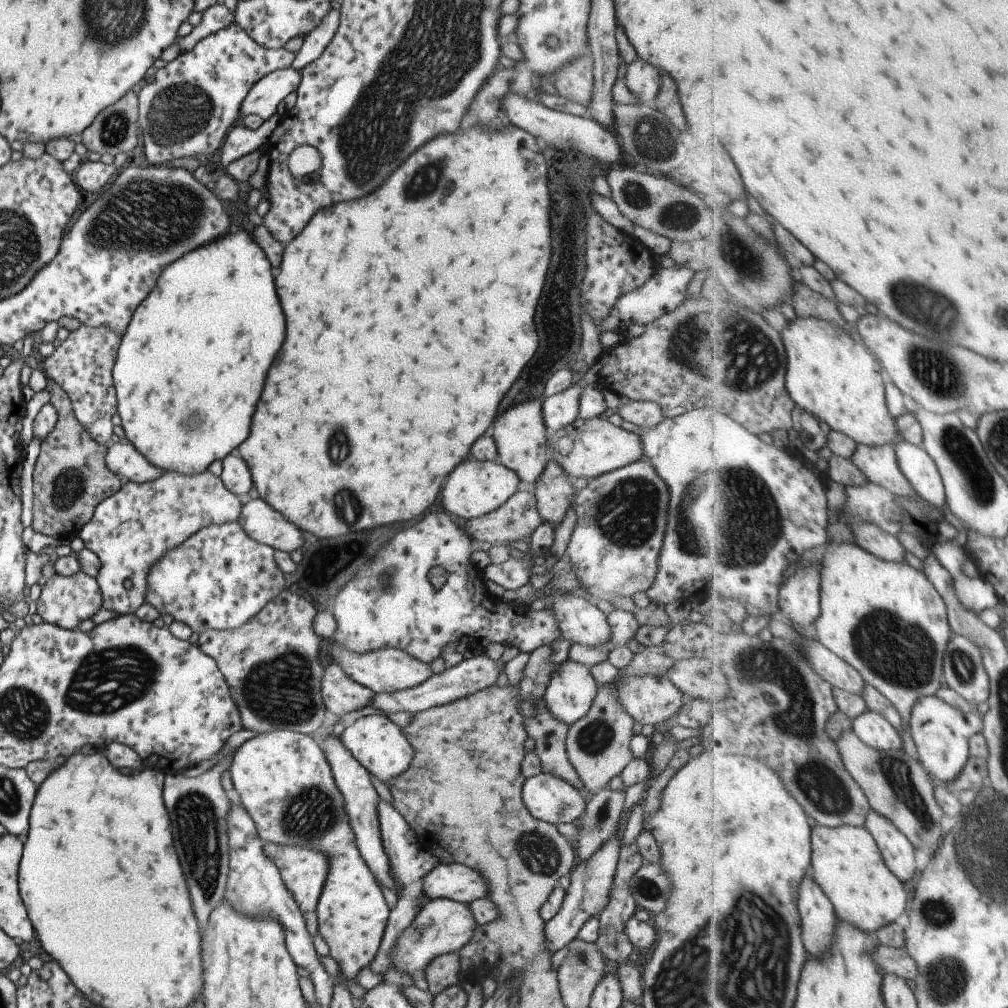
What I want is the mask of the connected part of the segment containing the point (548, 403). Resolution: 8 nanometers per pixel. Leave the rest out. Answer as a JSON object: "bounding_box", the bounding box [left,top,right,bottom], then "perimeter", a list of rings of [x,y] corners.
{"bounding_box":[541,356,603,430],"perimeter":[[[603,356],[600,357],[589,369],[586,368],[583,374],[578,374],[571,386],[563,392],[543,397],[541,416],[543,416],[545,429],[559,430],[575,420],[575,417],[578,416],[579,394],[585,386],[596,384],[603,358]]]}

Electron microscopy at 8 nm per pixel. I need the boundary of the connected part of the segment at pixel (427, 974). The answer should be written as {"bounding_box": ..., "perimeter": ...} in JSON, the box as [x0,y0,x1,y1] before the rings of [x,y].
{"bounding_box":[423,952,460,995],"perimeter":[[[449,952],[435,956],[425,969],[423,977],[427,983],[427,991],[432,995],[441,992],[451,985],[459,985],[460,980],[459,954]]]}

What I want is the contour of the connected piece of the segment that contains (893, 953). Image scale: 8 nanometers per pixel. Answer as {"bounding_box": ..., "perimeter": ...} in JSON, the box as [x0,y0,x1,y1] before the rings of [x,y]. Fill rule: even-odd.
{"bounding_box":[873,944,919,980],"perimeter":[[[879,944],[873,952],[873,958],[883,968],[884,975],[895,974],[905,979],[918,980],[919,968],[905,946],[903,948],[891,948]]]}

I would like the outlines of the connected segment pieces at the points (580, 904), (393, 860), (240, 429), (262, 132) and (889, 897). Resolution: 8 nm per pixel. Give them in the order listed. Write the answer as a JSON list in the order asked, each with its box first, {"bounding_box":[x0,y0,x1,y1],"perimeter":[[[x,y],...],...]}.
[{"bounding_box":[543,824,620,954],"perimeter":[[[617,824],[617,830],[613,832],[613,836],[593,854],[589,856],[585,862],[576,863],[569,874],[569,886],[565,890],[561,908],[557,914],[543,924],[543,936],[545,936],[545,950],[549,954],[555,953],[559,948],[568,944],[588,918],[596,917],[601,909],[607,904],[609,898],[609,888],[613,882],[613,873],[615,870],[616,860],[618,857],[620,843],[616,833],[620,827]]]},{"bounding_box":[375,799,439,896],"perimeter":[[[379,799],[377,808],[375,808],[375,814],[377,814],[383,852],[385,852],[387,860],[389,860],[391,878],[393,878],[393,884],[397,888],[396,894],[401,896],[401,891],[405,886],[421,880],[423,875],[427,874],[431,868],[439,866],[439,860],[432,853],[421,849],[417,845],[416,836],[405,822],[405,819],[385,800]]]},{"bounding_box":[112,230,285,474],"perimeter":[[[243,230],[230,232],[195,248],[193,252],[183,254],[175,262],[167,264],[159,278],[156,278],[153,290],[138,304],[133,311],[123,336],[120,337],[119,348],[115,355],[112,368],[112,384],[115,398],[117,399],[116,412],[120,418],[120,426],[124,433],[123,440],[129,442],[137,452],[147,458],[155,468],[177,474],[199,474],[203,472],[213,460],[221,460],[227,456],[233,448],[237,448],[247,438],[249,432],[249,420],[255,408],[255,402],[259,398],[265,372],[269,364],[275,360],[275,354],[279,352],[285,338],[285,320],[283,310],[279,306],[279,298],[275,294],[275,284],[271,276],[271,266],[263,254],[263,250],[251,240],[251,235]]]},{"bounding_box":[221,112,279,166],"perimeter":[[[275,112],[271,114],[271,118],[263,121],[259,128],[249,130],[245,125],[232,125],[226,132],[225,140],[221,148],[221,164],[227,166],[229,162],[241,158],[250,152],[258,150],[263,144],[266,145],[266,140],[269,134],[279,120],[279,114]]]},{"bounding_box":[811,825,910,932],"perimeter":[[[841,825],[812,827],[811,875],[832,900],[839,918],[859,926],[865,932],[878,931],[900,922],[908,912],[910,899],[888,864],[885,864],[876,837],[865,827]]]}]

